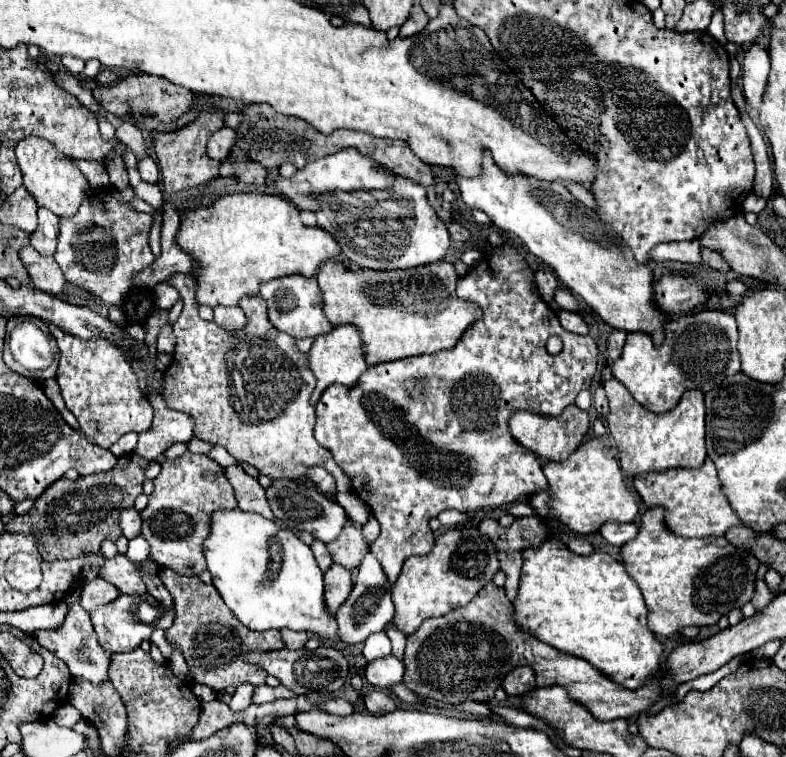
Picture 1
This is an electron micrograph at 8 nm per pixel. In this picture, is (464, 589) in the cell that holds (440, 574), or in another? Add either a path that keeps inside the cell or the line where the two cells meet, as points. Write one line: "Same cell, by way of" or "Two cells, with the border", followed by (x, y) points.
Same cell, by way of (454, 578)

